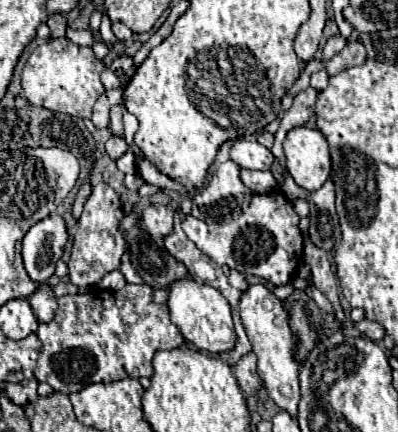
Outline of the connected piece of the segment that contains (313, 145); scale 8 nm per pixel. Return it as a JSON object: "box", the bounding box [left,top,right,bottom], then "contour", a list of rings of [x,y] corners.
{"box":[283,127,329,191],"contour":[[[295,127],[287,133],[283,149],[287,169],[299,187],[317,191],[329,179],[329,143],[321,131],[311,127]]]}

